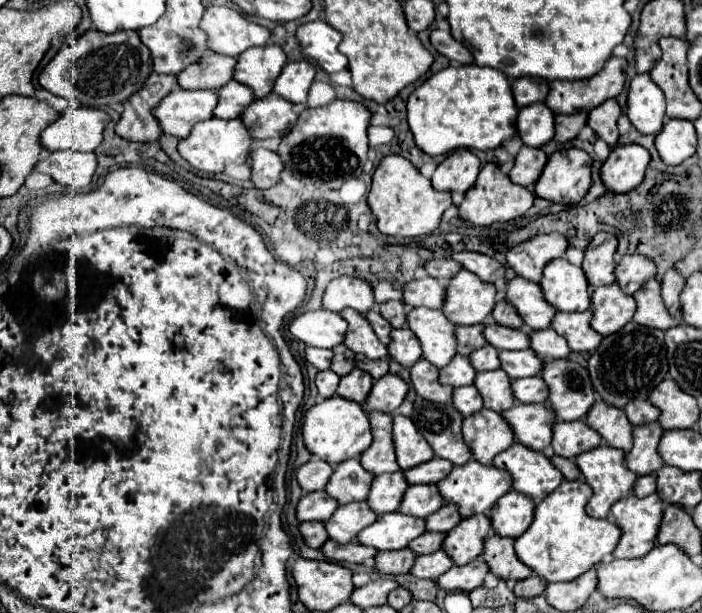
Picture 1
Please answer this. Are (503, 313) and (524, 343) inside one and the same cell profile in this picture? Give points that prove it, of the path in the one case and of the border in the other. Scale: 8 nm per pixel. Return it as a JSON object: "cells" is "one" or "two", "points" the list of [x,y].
{"cells":"two","points":[[489,319],[495,321],[495,323],[499,323],[500,326],[512,327],[516,330],[528,330]]}

